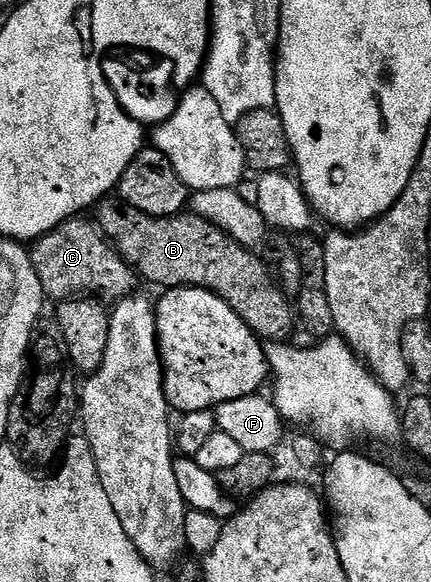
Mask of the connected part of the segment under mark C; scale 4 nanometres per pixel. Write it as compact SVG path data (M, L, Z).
M84 219L63 221L57 229L51 229L31 246L34 271L38 271L45 294L51 300L53 297L56 303L81 295L115 303L129 296L138 282L136 270L112 248L108 238L91 220L80 220Z

